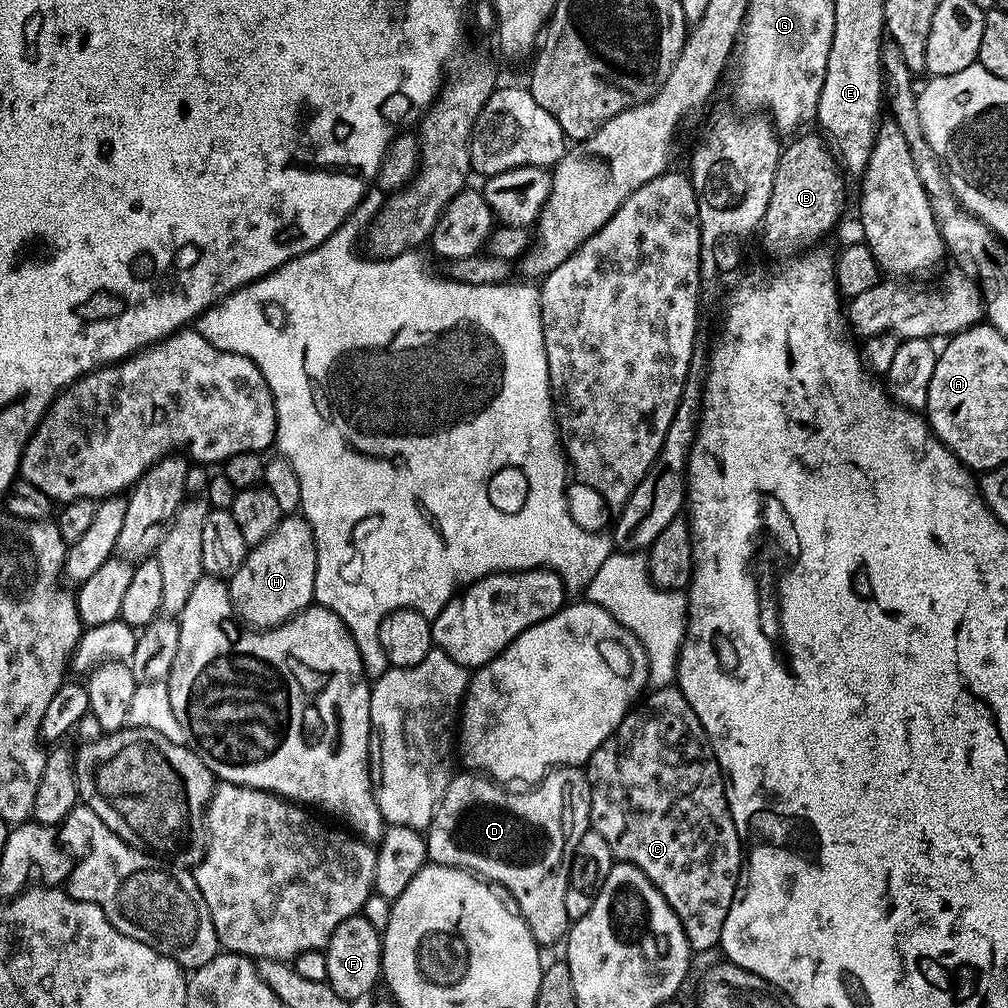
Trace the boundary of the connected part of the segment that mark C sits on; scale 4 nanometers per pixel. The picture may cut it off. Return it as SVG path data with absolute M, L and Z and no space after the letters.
M669 686L649 691L633 707L632 711L624 715L622 722L614 730L614 734L610 734L610 738L606 738L606 742L602 742L602 746L598 746L598 750L594 750L594 754L586 765L586 775L588 777L588 801L590 802L588 819L591 831L602 834L602 838L606 838L606 846L610 846L613 857L619 863L632 864L638 870L642 870L642 874L646 874L646 878L650 878L650 882L662 894L662 898L666 898L670 910L674 910L678 922L682 922L682 930L688 939L689 948L697 953L715 949L720 942L722 926L726 922L730 902L734 898L737 886L740 885L742 841L734 826L734 818L730 814L726 777L720 771L720 764L716 761L712 744L708 741L704 728L700 725L698 714L694 714L690 702L686 702L686 698L680 693L679 688Z

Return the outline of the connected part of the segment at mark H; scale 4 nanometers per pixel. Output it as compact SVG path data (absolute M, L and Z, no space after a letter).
M285 515L261 544L249 547L242 566L227 581L235 615L256 630L284 624L313 603L315 573L314 530L303 515Z

